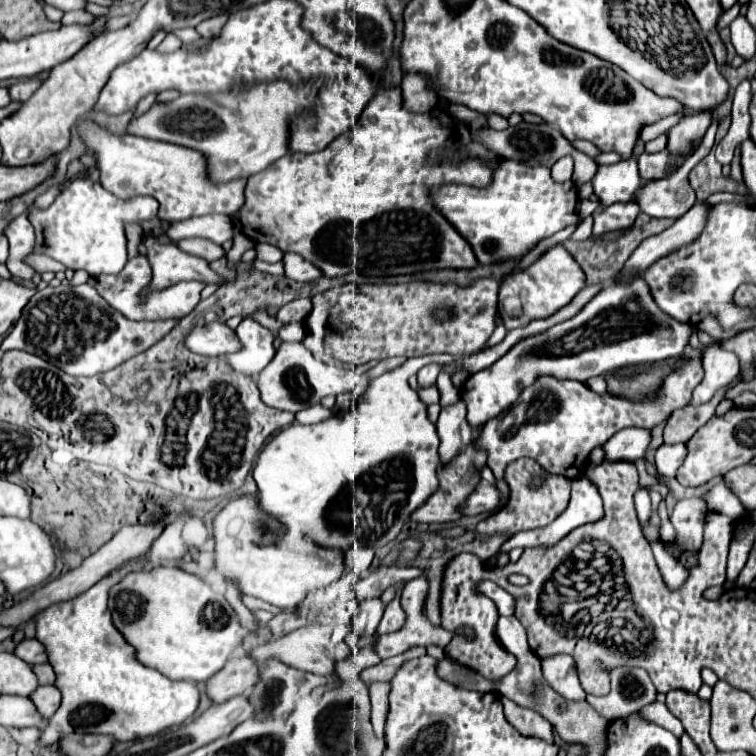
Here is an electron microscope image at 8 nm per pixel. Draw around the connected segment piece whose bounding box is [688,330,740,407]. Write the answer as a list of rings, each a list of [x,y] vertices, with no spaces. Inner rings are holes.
[[[698,331],[698,338],[707,349],[704,357],[702,357],[704,379],[694,389],[692,399],[688,403],[688,405],[694,405],[694,407],[710,401],[718,389],[728,387],[740,375],[738,357],[734,353],[724,351],[720,347],[712,347],[712,337],[704,331]]]

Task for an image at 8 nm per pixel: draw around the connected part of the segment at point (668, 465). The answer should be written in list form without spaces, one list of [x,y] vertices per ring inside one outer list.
[[[684,443],[678,445],[660,445],[656,451],[656,467],[660,475],[674,477],[676,469],[684,463],[684,457],[688,455],[688,447]]]

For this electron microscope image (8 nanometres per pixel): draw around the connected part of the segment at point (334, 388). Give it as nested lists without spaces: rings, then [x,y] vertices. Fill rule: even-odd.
[[[302,341],[296,343],[280,343],[274,359],[262,369],[256,377],[262,401],[268,407],[276,407],[280,411],[296,413],[300,409],[308,409],[310,405],[318,405],[326,395],[340,395],[344,391],[352,391],[360,383],[360,375],[350,367],[338,367],[318,361]]]

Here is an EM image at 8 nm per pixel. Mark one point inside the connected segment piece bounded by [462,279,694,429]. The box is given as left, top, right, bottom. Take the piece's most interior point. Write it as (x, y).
(621, 326)

